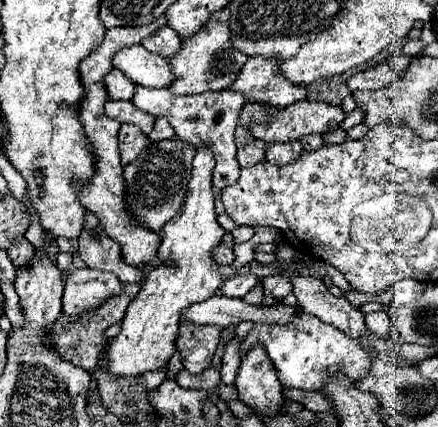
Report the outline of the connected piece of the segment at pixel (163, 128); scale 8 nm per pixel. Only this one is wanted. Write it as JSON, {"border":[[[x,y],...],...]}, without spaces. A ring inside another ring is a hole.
{"border":[[[156,118],[156,124],[154,124],[152,132],[148,134],[150,142],[162,142],[162,140],[168,140],[170,136],[174,136],[174,130],[170,128],[168,120],[166,118]]]}

